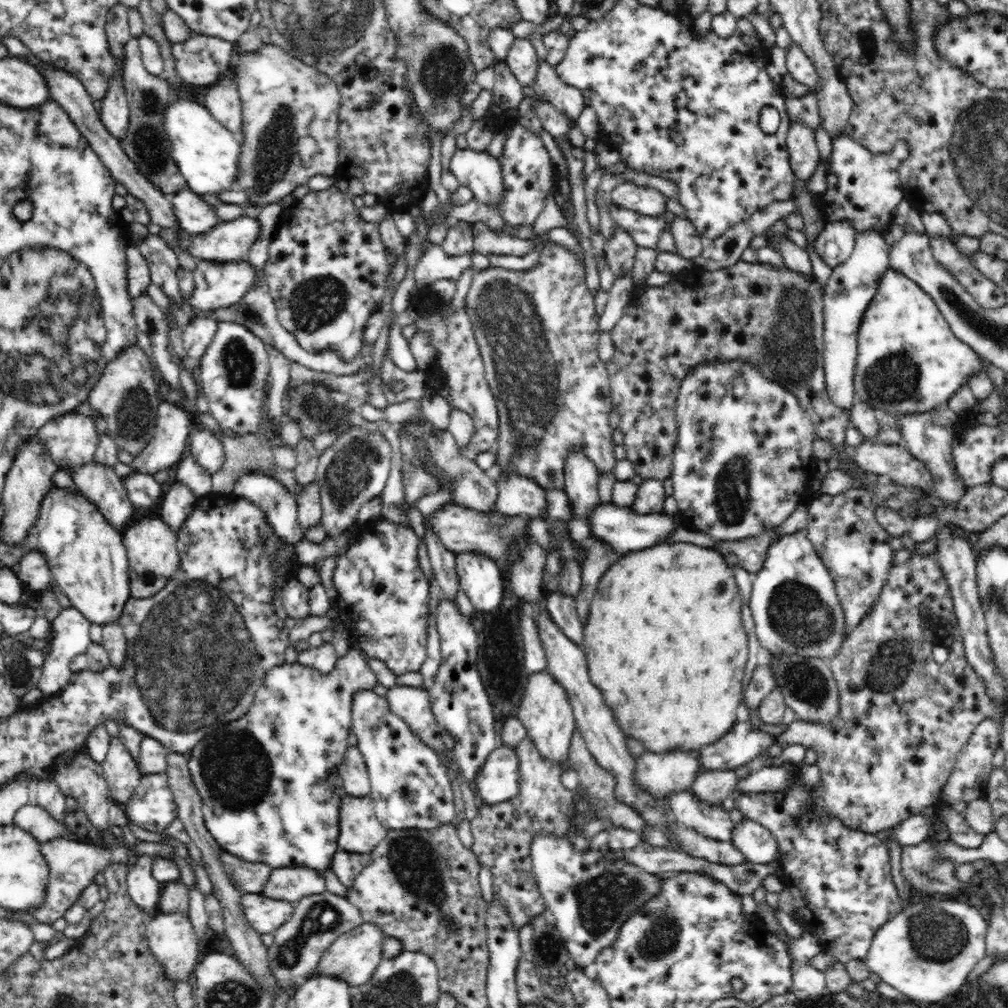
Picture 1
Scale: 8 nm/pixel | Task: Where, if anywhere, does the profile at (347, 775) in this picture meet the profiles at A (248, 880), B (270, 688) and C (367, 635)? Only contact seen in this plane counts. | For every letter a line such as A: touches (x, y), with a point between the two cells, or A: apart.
A: apart
B: touches (338, 775)
C: apart

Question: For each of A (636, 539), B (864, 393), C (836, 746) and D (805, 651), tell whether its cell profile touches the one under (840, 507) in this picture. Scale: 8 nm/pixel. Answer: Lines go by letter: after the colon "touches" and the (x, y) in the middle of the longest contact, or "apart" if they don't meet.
A: apart
B: apart
C: touches (872, 604)
D: touches (832, 579)

